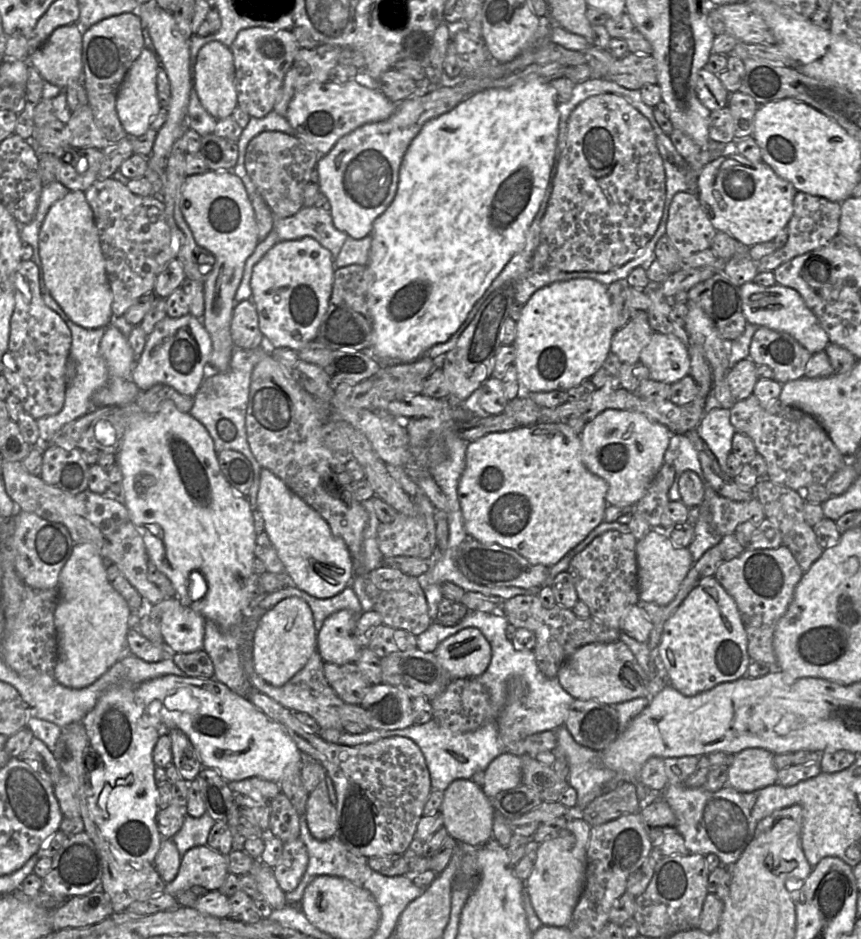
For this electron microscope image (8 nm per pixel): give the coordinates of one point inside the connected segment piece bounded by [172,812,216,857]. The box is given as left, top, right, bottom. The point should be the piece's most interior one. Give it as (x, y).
(194, 832)

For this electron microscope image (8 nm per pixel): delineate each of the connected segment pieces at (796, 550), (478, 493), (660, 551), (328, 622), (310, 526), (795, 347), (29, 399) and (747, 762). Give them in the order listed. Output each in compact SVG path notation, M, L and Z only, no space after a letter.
M760 478L754 490L755 498L763 505L766 518L777 523L782 535L782 545L789 548L802 571L807 572L824 549L819 545L813 527L805 520L802 491L776 484L768 478Z
M545 422L518 428L505 432L492 432L468 444L466 450L466 466L458 485L458 499L463 515L465 530L468 537L472 537L484 544L498 544L502 547L515 550L532 564L541 564L551 567L557 564L564 556L601 523L604 522L605 511L608 506L606 495L608 484L601 477L592 473L582 460L580 435L567 422Z
M660 527L652 528L638 541L636 548L639 598L641 601L654 603L660 607L667 606L675 598L694 565L689 549L676 547L666 532Z
M344 609L325 620L316 639L317 651L325 663L344 665L356 662L360 651L354 636L358 616Z
M266 468L260 472L257 510L264 519L264 531L298 589L313 597L327 599L341 593L351 584L354 562L344 540L334 535L317 511Z
M759 327L752 337L749 359L755 365L767 365L780 384L804 377L812 354L792 336L767 327Z
M33 260L21 261L13 274L15 306L10 319L8 349L2 356L2 374L13 394L22 403L24 411L35 420L59 413L65 402L66 366L70 353L72 335L62 318L46 306L40 292L39 271Z
M747 748L734 754L728 766L727 785L747 793L777 783L773 757L773 753L762 748Z

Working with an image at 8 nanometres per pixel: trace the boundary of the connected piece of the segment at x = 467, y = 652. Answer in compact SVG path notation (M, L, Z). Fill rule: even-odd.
M468 627L442 641L433 654L451 680L475 678L488 668L492 649L483 633Z

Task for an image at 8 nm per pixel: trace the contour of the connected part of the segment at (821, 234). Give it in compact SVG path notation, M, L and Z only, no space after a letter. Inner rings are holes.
M797 191L793 202L793 214L787 225L788 241L783 248L763 257L757 263L757 272L774 272L793 258L828 245L839 234L840 217L841 203Z

